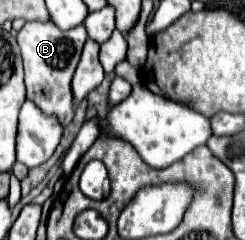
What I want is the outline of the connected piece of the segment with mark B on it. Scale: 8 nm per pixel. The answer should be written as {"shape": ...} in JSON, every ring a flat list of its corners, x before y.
{"shape":[[26,22,18,32,18,46,24,58,26,74,26,98,32,100,42,112,56,114,62,126,68,126,74,118,74,96,70,92,70,80,78,66,82,46,86,42,86,28,80,24,68,32,54,26,54,22]]}

